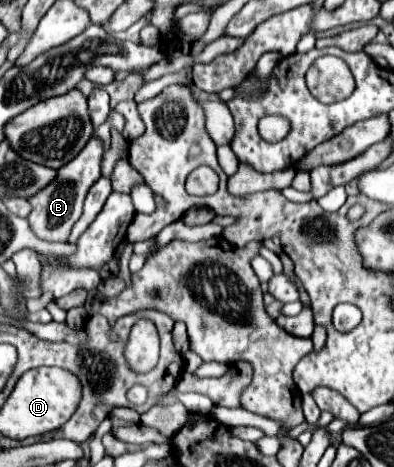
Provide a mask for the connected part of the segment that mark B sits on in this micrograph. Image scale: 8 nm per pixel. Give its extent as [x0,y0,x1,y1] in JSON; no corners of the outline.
[27,137,103,241]

